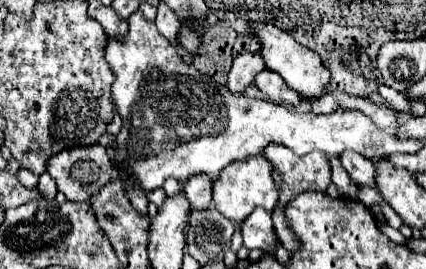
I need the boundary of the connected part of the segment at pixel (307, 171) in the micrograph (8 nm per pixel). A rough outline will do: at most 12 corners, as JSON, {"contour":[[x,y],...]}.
{"contour":[[265,146],[279,202],[271,212],[281,244],[297,250],[285,226],[287,202],[303,190],[327,190],[331,164],[321,152],[297,156]]}

